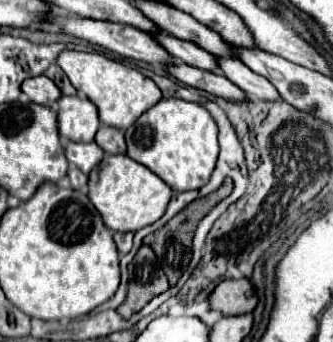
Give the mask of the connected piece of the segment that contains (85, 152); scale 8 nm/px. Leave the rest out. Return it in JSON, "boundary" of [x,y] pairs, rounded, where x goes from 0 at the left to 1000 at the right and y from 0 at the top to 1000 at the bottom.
{"boundary":[[[201,415],[195,456],[201,456],[207,480],[225,480],[249,509],[267,509],[303,474],[309,439],[285,415],[267,415],[267,421]]]}

